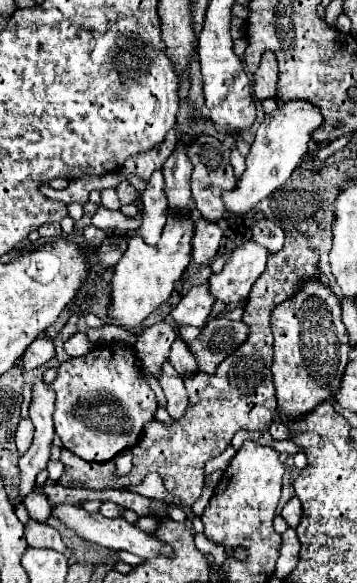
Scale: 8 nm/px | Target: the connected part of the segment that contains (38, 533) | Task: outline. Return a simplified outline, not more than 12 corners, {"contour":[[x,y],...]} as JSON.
{"contour":[[30,518],[26,524],[28,546],[54,548],[68,554],[58,530]]}

